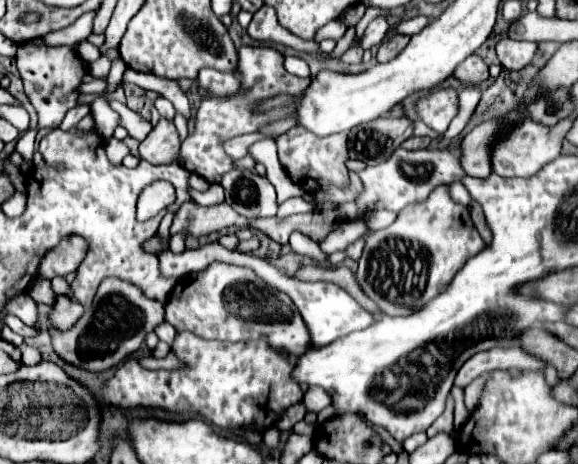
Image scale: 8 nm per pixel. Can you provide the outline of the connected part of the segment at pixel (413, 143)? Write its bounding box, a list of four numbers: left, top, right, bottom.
[402,136,430,150]

